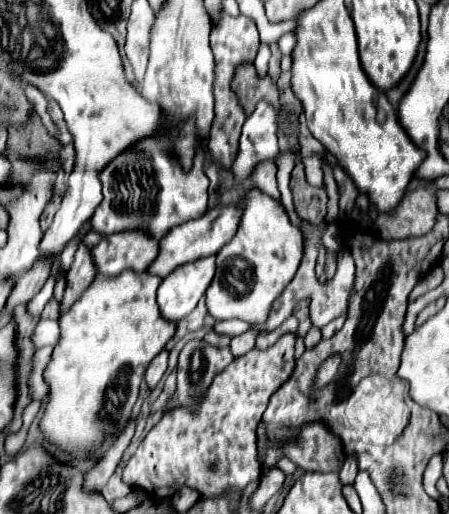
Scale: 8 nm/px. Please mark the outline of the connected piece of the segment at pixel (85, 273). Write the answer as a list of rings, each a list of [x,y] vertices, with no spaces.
[[[81,243],[77,253],[75,253],[75,261],[67,271],[67,287],[65,287],[65,295],[59,303],[59,315],[63,315],[63,311],[69,311],[69,307],[81,297],[81,293],[93,283],[95,279],[95,265],[93,259],[89,255],[89,249]]]

